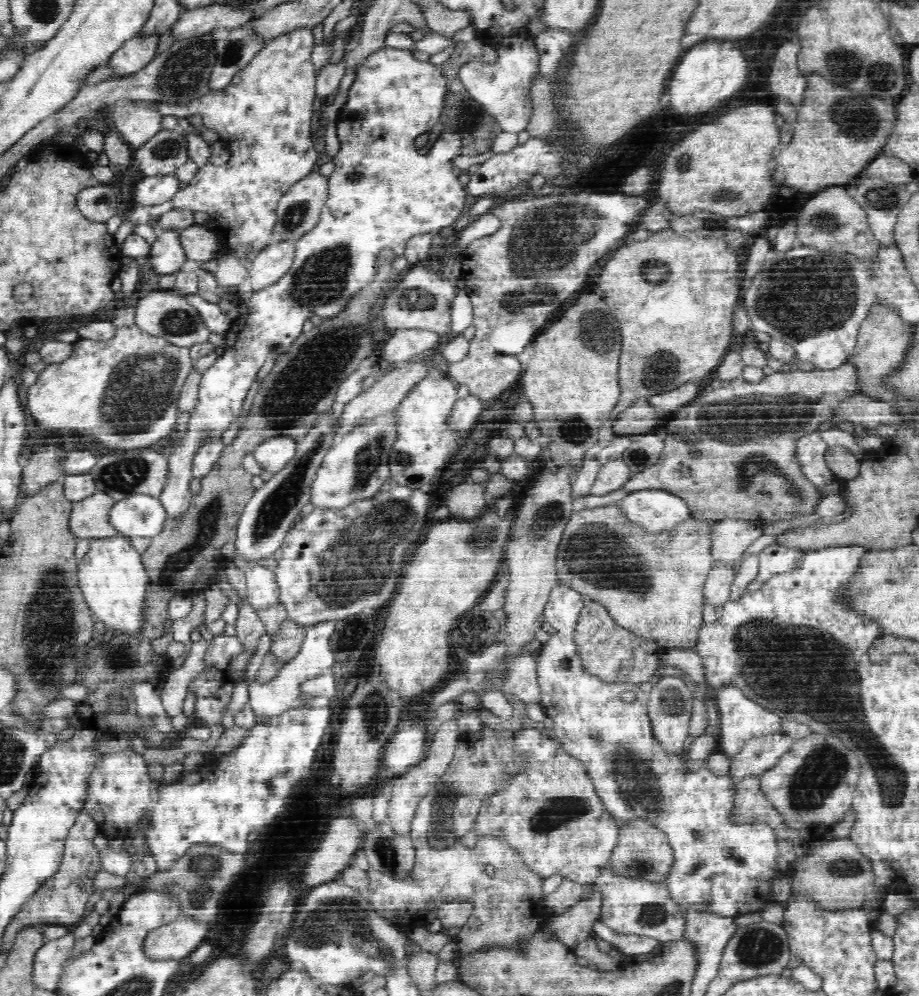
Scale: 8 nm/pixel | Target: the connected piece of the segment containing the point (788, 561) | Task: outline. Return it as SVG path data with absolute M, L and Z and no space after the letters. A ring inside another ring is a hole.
M776 543L765 547L758 553L759 571L756 578L748 585L747 592L754 594L754 592L760 590L772 576L792 570L803 552L804 550L789 549Z

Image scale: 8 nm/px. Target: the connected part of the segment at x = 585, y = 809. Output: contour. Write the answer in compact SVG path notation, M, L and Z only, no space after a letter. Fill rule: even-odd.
M536 728L522 729L516 735L516 746L520 746L519 754L528 758L528 770L518 772L508 786L504 786L504 794L492 794L480 808L476 816L476 836L492 834L496 838L504 838L512 842L514 850L524 854L524 863L532 866L532 872L542 878L559 874L563 879L582 885L592 885L601 876L602 868L609 865L612 852L619 842L619 824L614 817L604 809L600 797L596 794L593 782L586 776L581 762L570 757L563 745L557 739L542 735Z

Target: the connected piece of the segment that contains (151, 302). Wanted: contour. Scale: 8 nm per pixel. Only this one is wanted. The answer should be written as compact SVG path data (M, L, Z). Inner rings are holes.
M168 289L154 290L137 301L135 323L140 330L147 331L156 338L164 338L175 346L188 349L195 344L206 342L211 333L199 311L188 302L186 296Z

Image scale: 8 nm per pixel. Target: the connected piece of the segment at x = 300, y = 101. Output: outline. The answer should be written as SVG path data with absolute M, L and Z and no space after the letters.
M300 27L289 31L284 36L267 41L252 57L252 60L239 72L240 82L230 84L230 88L206 91L194 99L180 104L155 103L155 109L162 116L185 117L200 114L206 128L218 133L222 154L229 159L228 164L212 166L199 170L184 189L180 189L168 202L158 206L130 206L120 228L113 234L120 246L131 235L135 224L154 223L168 210L192 210L206 212L209 220L205 227L213 232L220 243L217 256L233 256L238 260L254 260L254 257L266 247L273 227L276 226L278 201L295 182L307 177L319 156L312 141L312 104L316 95L317 70L310 54L314 50L312 28Z

